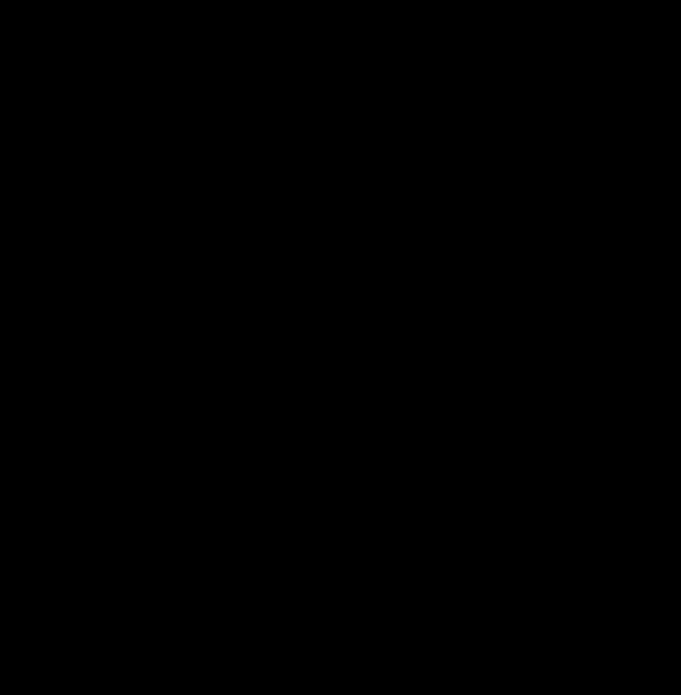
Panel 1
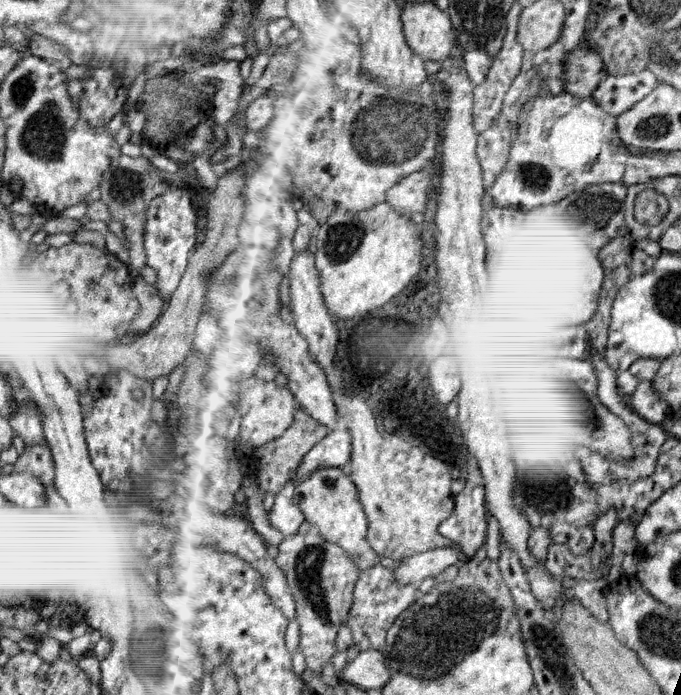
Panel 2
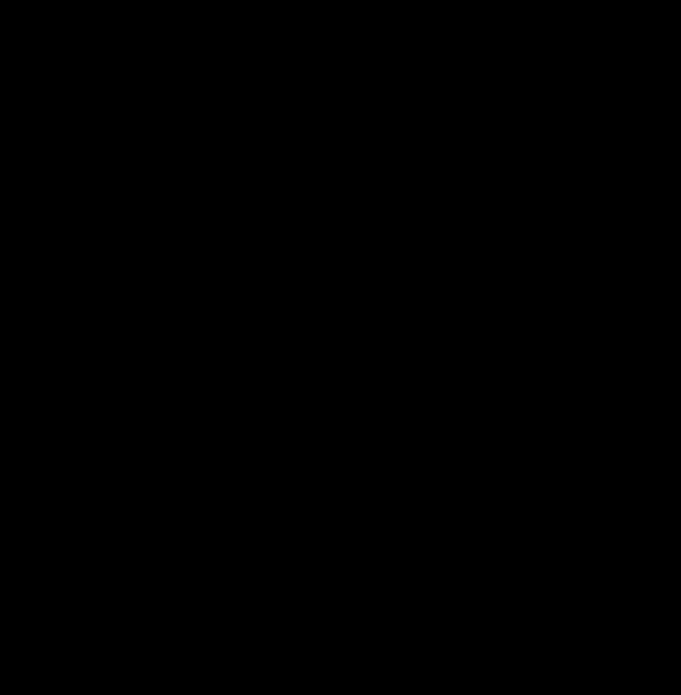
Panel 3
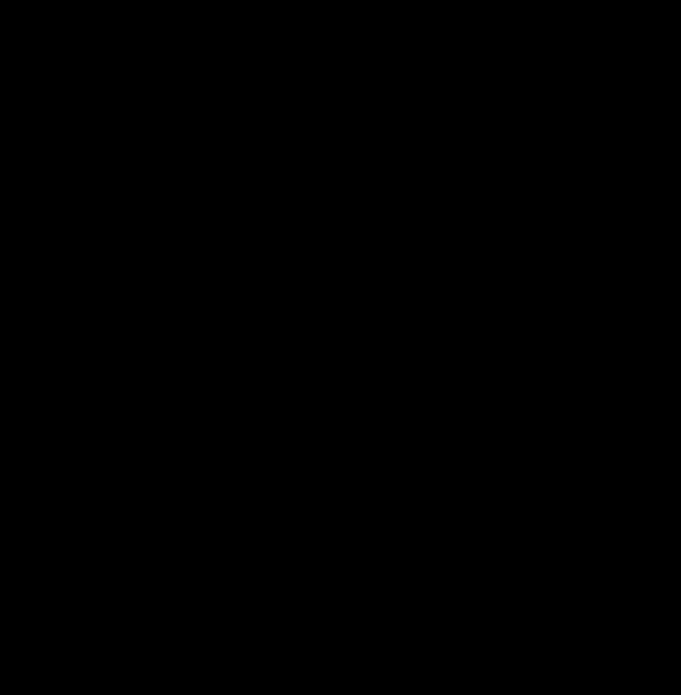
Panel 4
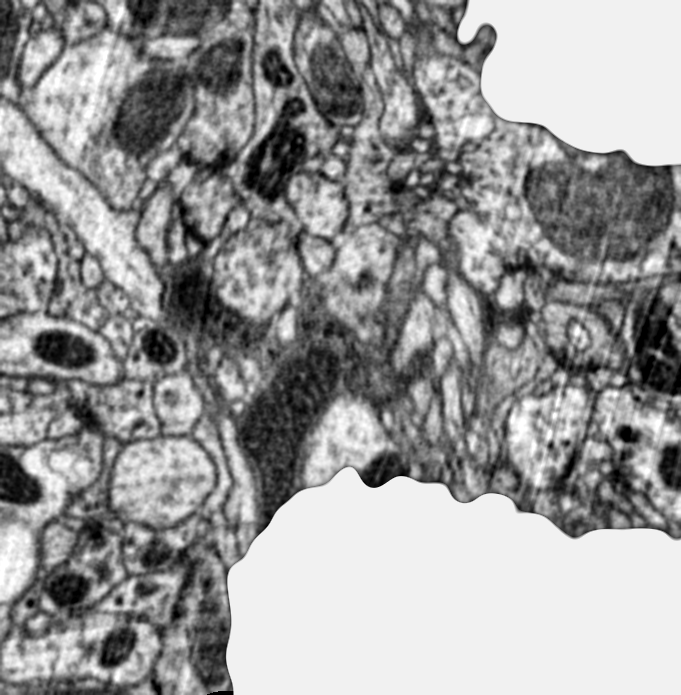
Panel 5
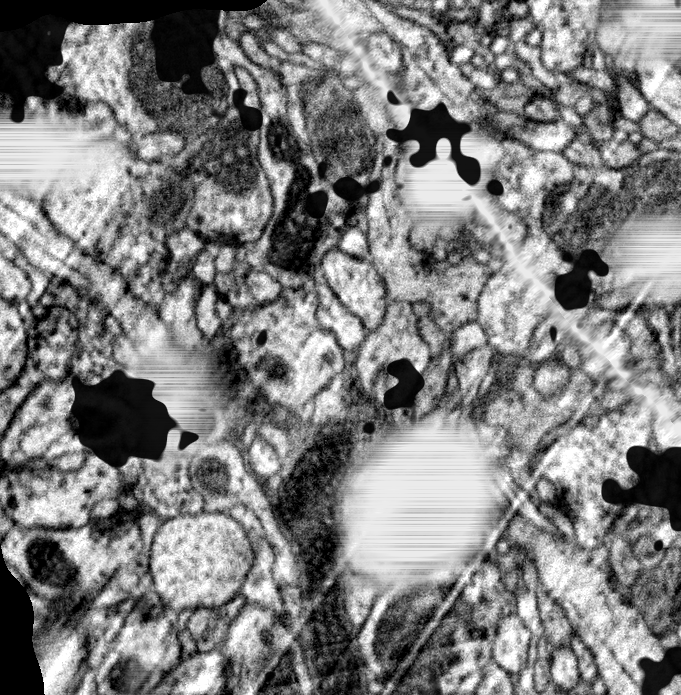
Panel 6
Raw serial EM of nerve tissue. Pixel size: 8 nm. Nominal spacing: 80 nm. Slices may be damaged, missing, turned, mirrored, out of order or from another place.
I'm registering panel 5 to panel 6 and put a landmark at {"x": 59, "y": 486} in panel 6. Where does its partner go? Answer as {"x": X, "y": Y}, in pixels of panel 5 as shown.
{"x": 18, "y": 405}

